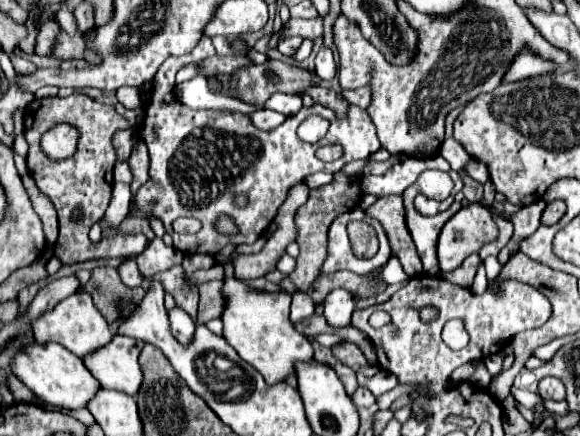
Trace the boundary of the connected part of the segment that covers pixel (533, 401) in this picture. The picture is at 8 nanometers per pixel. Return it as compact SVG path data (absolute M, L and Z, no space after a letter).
M514 387L512 397L514 397L516 401L520 401L524 407L536 409L536 417L540 417L540 413L542 413L542 411L546 411L546 409L540 405L542 397L540 397L540 395L536 395L536 393L530 393L530 391L520 391L520 389L516 389L516 387Z

